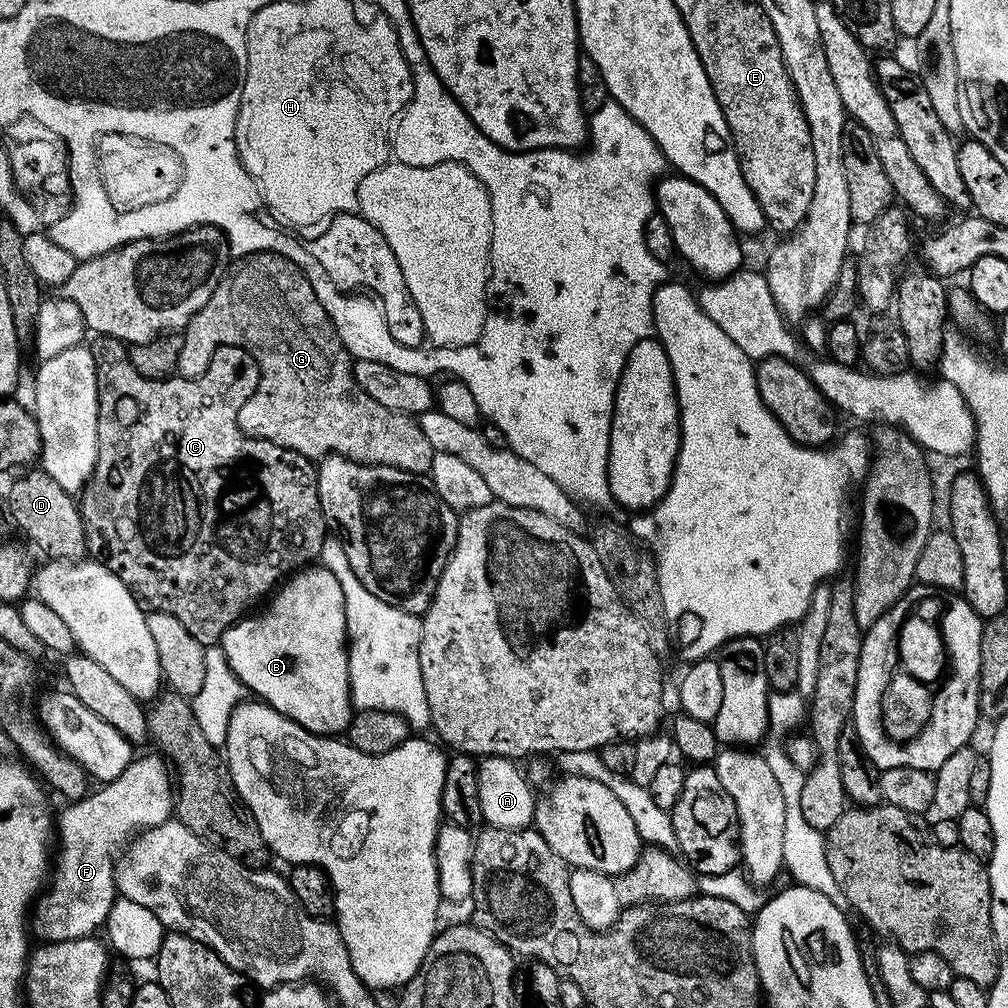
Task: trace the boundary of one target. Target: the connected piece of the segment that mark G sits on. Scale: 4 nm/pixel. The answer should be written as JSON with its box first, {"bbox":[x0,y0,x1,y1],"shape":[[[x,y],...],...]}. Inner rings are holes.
{"bbox":[178,252,433,473],"shape":[[[251,252],[250,255],[233,259],[229,263],[228,271],[225,272],[223,278],[218,282],[214,294],[210,294],[210,302],[206,302],[206,306],[202,306],[202,310],[198,310],[198,314],[194,314],[192,323],[187,324],[182,329],[184,338],[182,342],[182,354],[178,354],[180,368],[183,368],[183,373],[188,378],[201,376],[210,366],[212,355],[218,346],[222,346],[223,344],[242,346],[258,362],[258,366],[260,367],[258,390],[254,390],[254,394],[244,403],[242,410],[238,410],[240,429],[248,436],[253,436],[259,440],[269,440],[278,446],[289,448],[309,458],[323,458],[330,455],[345,456],[351,460],[357,460],[359,464],[381,464],[382,466],[401,468],[407,472],[431,473],[433,451],[430,441],[426,438],[426,434],[422,434],[419,423],[404,412],[395,412],[386,406],[380,405],[378,402],[374,402],[374,398],[370,398],[370,394],[366,394],[366,390],[362,390],[358,386],[358,382],[352,373],[354,357],[344,349],[344,345],[335,333],[331,321],[330,314],[324,311],[322,302],[318,302],[318,294],[314,294],[314,286],[310,286],[306,274],[289,256],[283,256],[281,252]]]}

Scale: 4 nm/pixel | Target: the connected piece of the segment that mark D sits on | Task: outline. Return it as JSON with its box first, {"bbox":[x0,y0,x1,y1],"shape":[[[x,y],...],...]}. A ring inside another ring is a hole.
{"bbox":[4,468,85,560],"shape":[[[34,468],[24,476],[19,475],[12,486],[12,491],[5,497],[4,504],[13,522],[24,532],[25,536],[37,546],[37,548],[51,560],[80,560],[85,557],[85,528],[81,520],[81,514],[77,501],[71,493],[62,490],[62,486],[50,478],[43,469]]]}

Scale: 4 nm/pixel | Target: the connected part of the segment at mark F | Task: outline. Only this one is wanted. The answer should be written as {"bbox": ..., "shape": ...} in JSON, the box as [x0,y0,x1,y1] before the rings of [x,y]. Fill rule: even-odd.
{"bbox":[30,754,174,942],"shape":[[[151,754],[152,756],[144,756],[141,758],[133,758],[130,762],[130,766],[126,766],[126,770],[122,770],[122,774],[118,774],[118,778],[101,783],[100,788],[96,793],[93,791],[91,794],[85,795],[83,800],[77,800],[67,805],[68,809],[65,810],[61,816],[58,816],[58,844],[60,840],[60,857],[55,857],[54,860],[54,876],[56,872],[56,881],[47,885],[46,891],[35,901],[34,911],[30,916],[30,928],[33,933],[36,932],[41,937],[39,938],[44,942],[59,942],[62,940],[73,940],[74,938],[82,938],[83,936],[96,936],[97,933],[107,925],[108,915],[110,914],[110,906],[118,899],[118,893],[116,891],[116,869],[114,867],[114,861],[117,859],[118,853],[133,839],[135,830],[143,830],[146,828],[153,828],[159,824],[164,824],[174,816],[174,780],[170,775],[170,768],[167,763],[159,755]]]}

